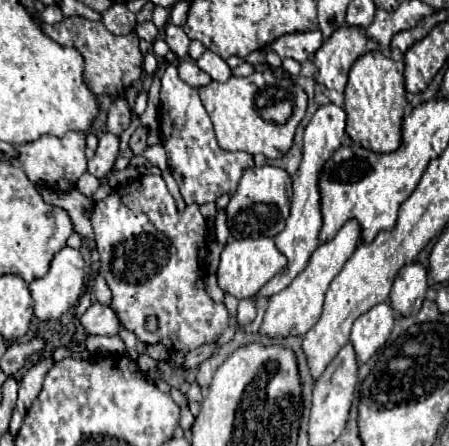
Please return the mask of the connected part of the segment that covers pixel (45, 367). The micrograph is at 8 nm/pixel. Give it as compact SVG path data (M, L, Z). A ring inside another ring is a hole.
M43 360L37 366L31 366L27 370L27 374L23 376L23 382L19 386L19 398L17 398L17 410L25 416L27 408L31 406L31 402L39 396L41 388L43 388L43 380L49 372L49 368L53 366L53 360Z

